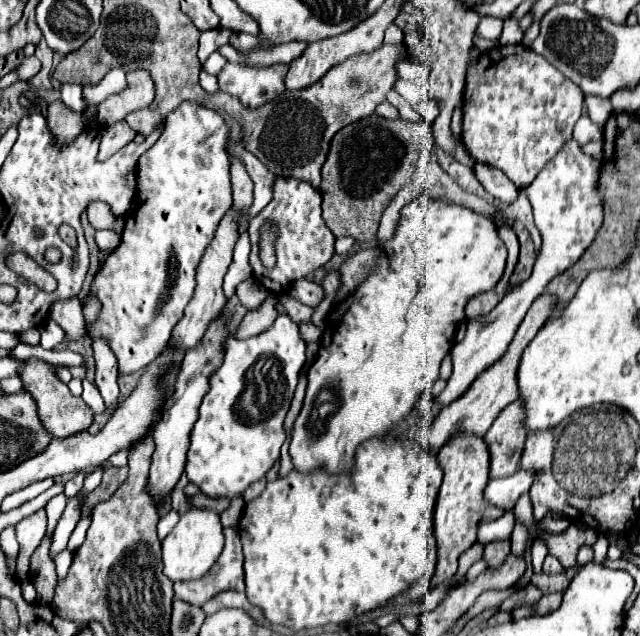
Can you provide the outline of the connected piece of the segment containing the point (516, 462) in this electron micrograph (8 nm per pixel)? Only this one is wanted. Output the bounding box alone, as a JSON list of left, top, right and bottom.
[484,401,526,479]

